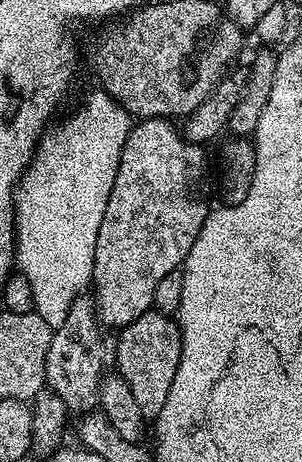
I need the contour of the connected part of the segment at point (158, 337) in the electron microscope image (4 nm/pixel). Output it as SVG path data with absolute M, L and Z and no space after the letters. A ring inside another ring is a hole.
M155 308L146 310L144 314L137 316L137 320L122 327L118 331L119 343L115 346L115 362L119 365L117 373L125 380L125 384L129 384L129 392L133 392L133 400L137 400L139 410L147 420L158 418L161 408L165 408L165 400L169 400L169 384L173 384L173 376L177 376L177 364L183 343L178 321L174 317L166 318L157 311Z

